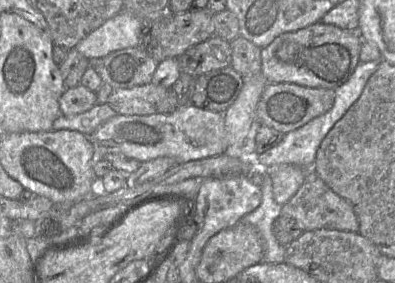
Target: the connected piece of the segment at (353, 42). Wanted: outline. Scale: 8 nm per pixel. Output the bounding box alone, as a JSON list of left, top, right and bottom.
[261,21,362,90]

